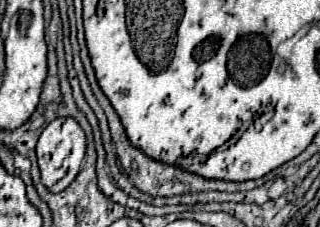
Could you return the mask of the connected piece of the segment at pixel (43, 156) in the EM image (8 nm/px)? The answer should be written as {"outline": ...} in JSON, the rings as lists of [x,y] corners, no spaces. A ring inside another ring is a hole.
{"outline":[[[55,118],[49,122],[45,130],[41,132],[41,138],[37,142],[37,160],[39,160],[39,170],[41,170],[41,182],[43,186],[57,194],[63,192],[77,176],[81,170],[81,162],[85,156],[85,134],[81,126],[73,118]],[[49,124],[53,124],[49,128]]]}

